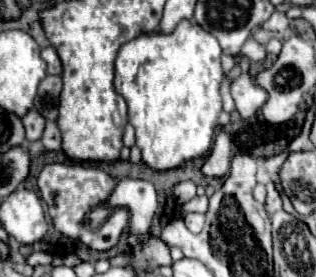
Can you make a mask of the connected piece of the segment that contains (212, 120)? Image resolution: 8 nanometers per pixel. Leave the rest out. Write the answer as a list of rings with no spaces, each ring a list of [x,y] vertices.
[[[193,20],[179,22],[177,28],[169,34],[161,30],[141,34],[119,48],[115,60],[115,88],[127,102],[129,124],[135,128],[137,146],[141,148],[143,162],[147,166],[155,170],[169,170],[185,164],[187,160],[209,154],[213,146],[213,130],[221,112],[221,54],[221,46],[217,44],[215,36]]]

